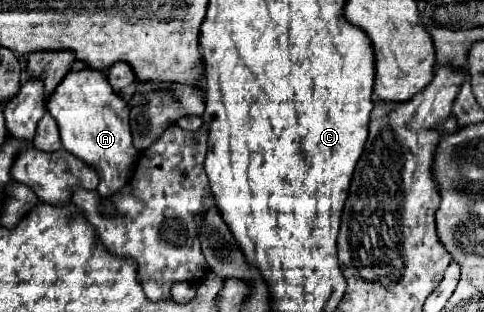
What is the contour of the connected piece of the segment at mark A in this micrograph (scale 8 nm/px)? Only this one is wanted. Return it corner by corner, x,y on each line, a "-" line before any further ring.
82,69
76,73
70,71
62,79
62,83
46,99
46,109
58,121
64,149
98,171
100,185
96,191
108,207
108,197
118,193
124,183
128,183
138,159
138,151
132,147
128,103
112,91
106,73

